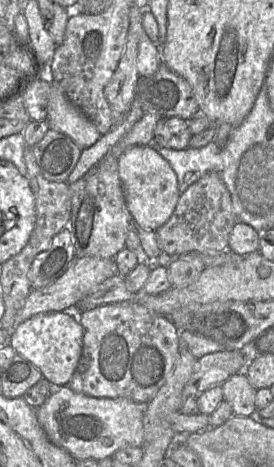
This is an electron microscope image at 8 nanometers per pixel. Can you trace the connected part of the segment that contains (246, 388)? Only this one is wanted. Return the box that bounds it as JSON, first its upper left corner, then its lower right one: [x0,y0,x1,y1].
[222,373,257,416]

